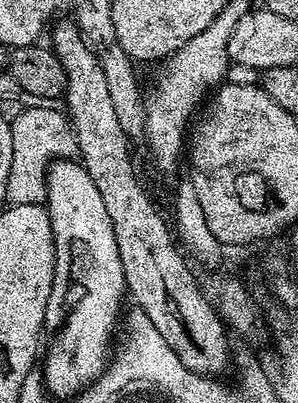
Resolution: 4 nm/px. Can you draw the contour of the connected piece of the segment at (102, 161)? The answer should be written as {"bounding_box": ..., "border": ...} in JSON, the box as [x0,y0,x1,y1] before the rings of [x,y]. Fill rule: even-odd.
{"bounding_box":[50,19,230,377],"border":[[[60,19],[51,26],[50,48],[66,71],[66,91],[62,101],[66,106],[68,120],[76,136],[78,161],[84,166],[86,175],[90,175],[94,187],[98,187],[98,195],[102,195],[102,204],[110,214],[110,227],[114,227],[114,239],[118,242],[118,259],[122,259],[124,272],[124,288],[127,296],[136,300],[135,308],[154,323],[158,335],[166,339],[166,344],[178,359],[190,371],[201,373],[204,377],[216,377],[224,368],[230,365],[230,349],[228,353],[229,330],[223,318],[212,306],[211,300],[200,290],[196,277],[190,266],[184,262],[185,254],[174,236],[173,230],[164,222],[158,206],[152,202],[150,194],[144,190],[140,177],[136,174],[136,165],[132,162],[132,149],[126,131],[122,131],[122,123],[118,123],[117,112],[114,111],[113,100],[110,99],[109,85],[106,83],[105,72],[99,66],[98,59],[91,53],[80,33],[75,20]]]}

